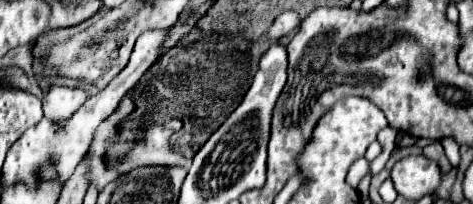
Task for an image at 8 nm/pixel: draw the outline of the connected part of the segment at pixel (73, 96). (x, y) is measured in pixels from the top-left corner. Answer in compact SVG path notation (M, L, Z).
M51 85L47 87L43 95L43 113L49 121L55 125L63 127L67 119L81 107L85 101L91 97L91 93L83 89L71 89L71 87L61 87L61 85Z

